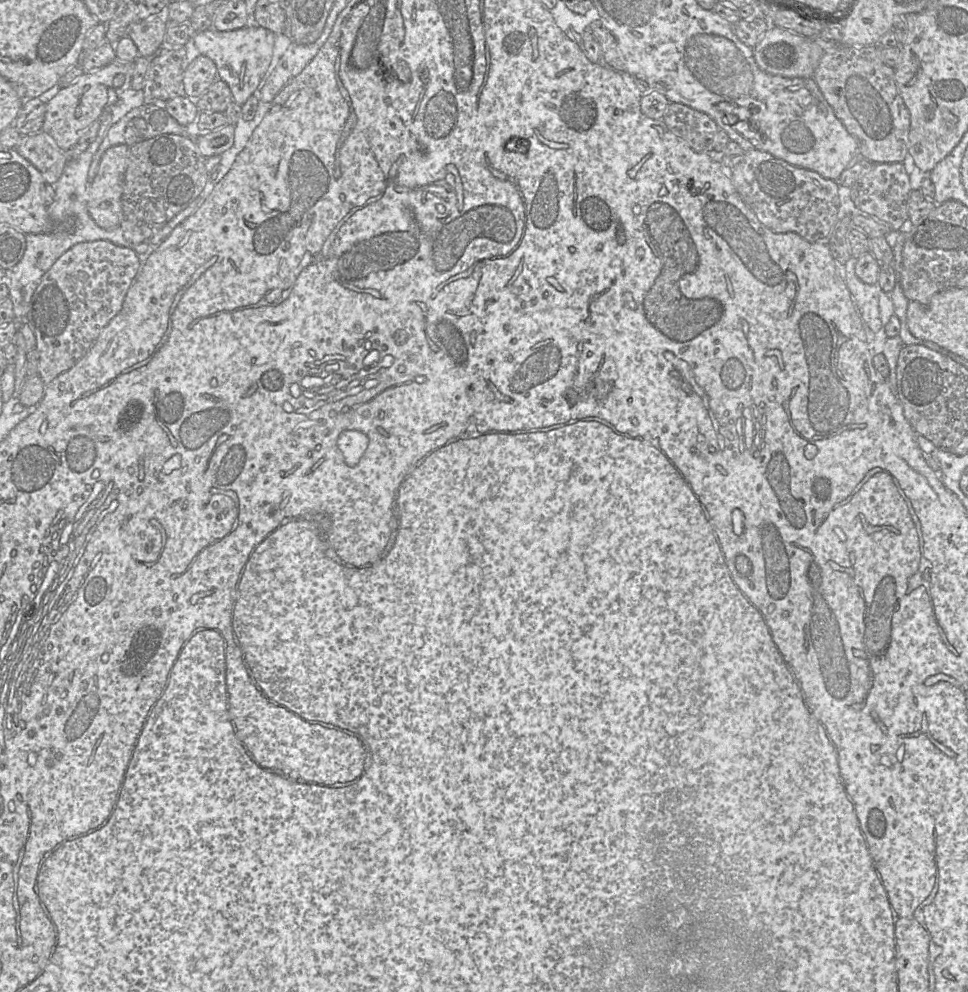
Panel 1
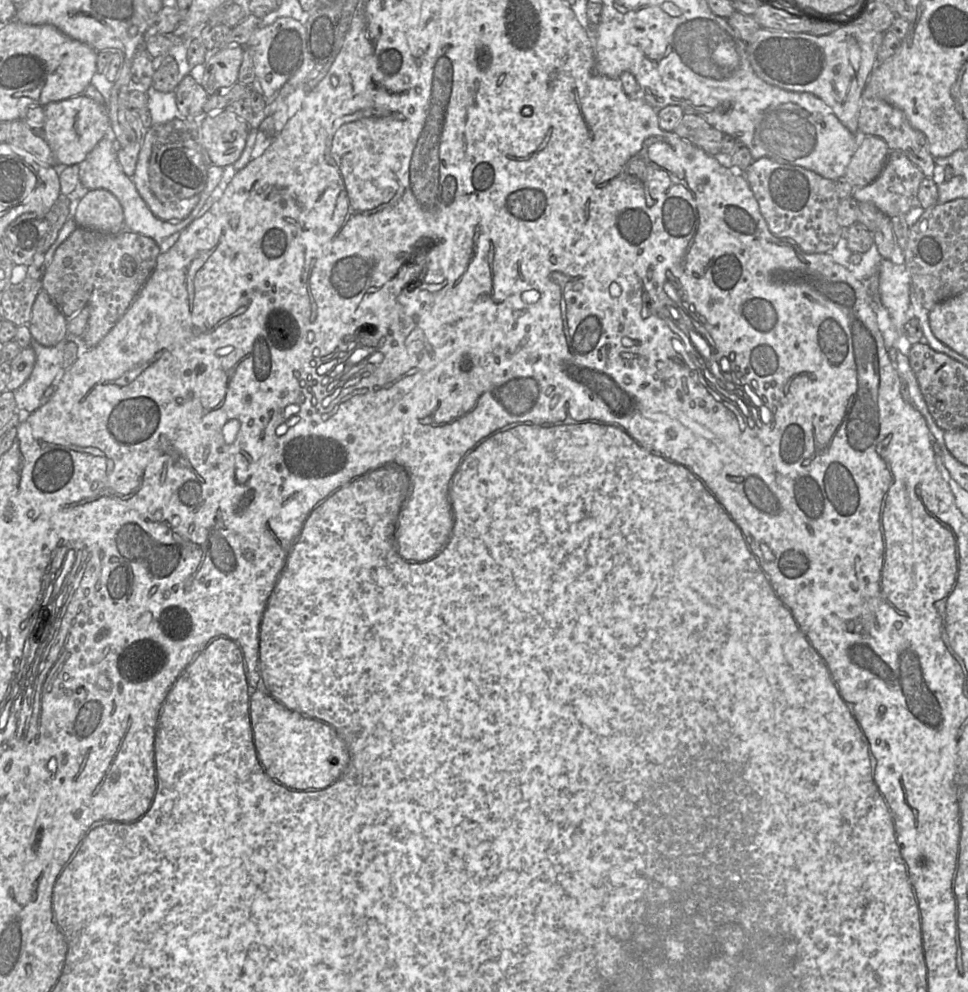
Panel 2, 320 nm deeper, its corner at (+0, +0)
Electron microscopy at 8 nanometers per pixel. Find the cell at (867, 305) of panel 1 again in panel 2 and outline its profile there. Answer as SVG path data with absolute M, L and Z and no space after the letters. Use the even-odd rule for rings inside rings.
M882 259L878 270L880 303L889 313L896 331L903 334L903 327L909 320L911 277L905 264L895 264Z

